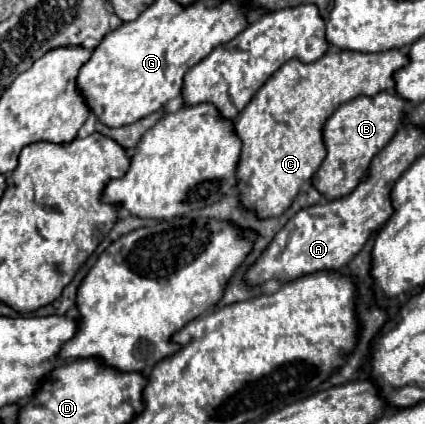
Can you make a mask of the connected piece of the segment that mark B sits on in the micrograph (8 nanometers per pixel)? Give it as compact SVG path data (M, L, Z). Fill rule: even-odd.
M378 93L374 97L356 97L340 105L322 127L322 141L326 147L326 159L312 177L314 189L318 189L326 199L340 199L352 193L356 181L364 177L372 157L384 149L384 145L394 137L402 125L404 99L396 93Z

